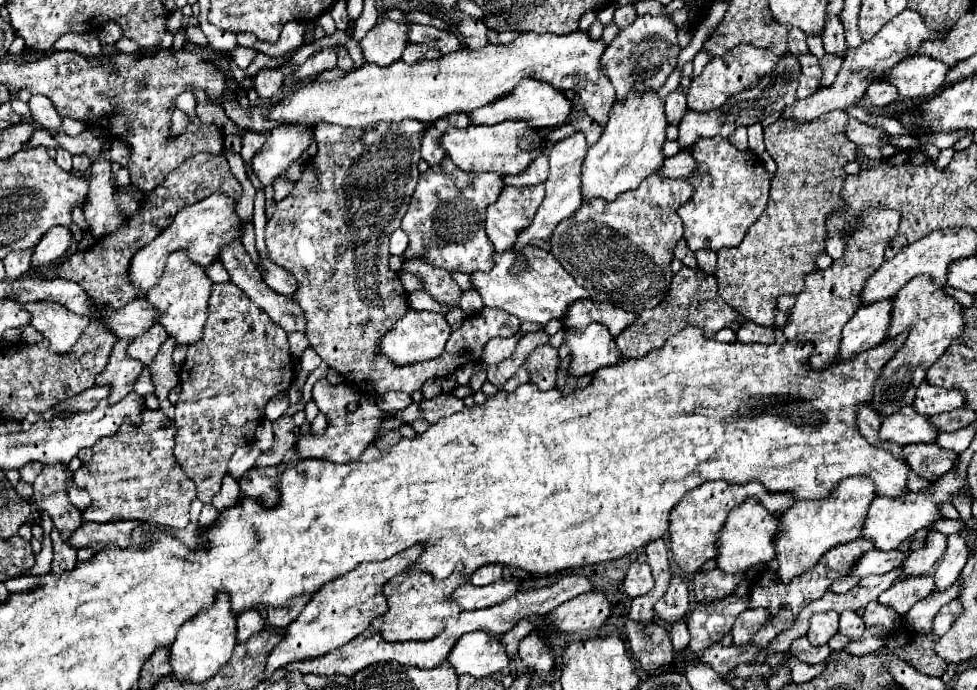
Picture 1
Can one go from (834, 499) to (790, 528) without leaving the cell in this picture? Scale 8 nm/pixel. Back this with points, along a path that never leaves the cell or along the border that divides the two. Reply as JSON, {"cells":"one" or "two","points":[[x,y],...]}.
{"cells":"one","points":[[822,529]]}

